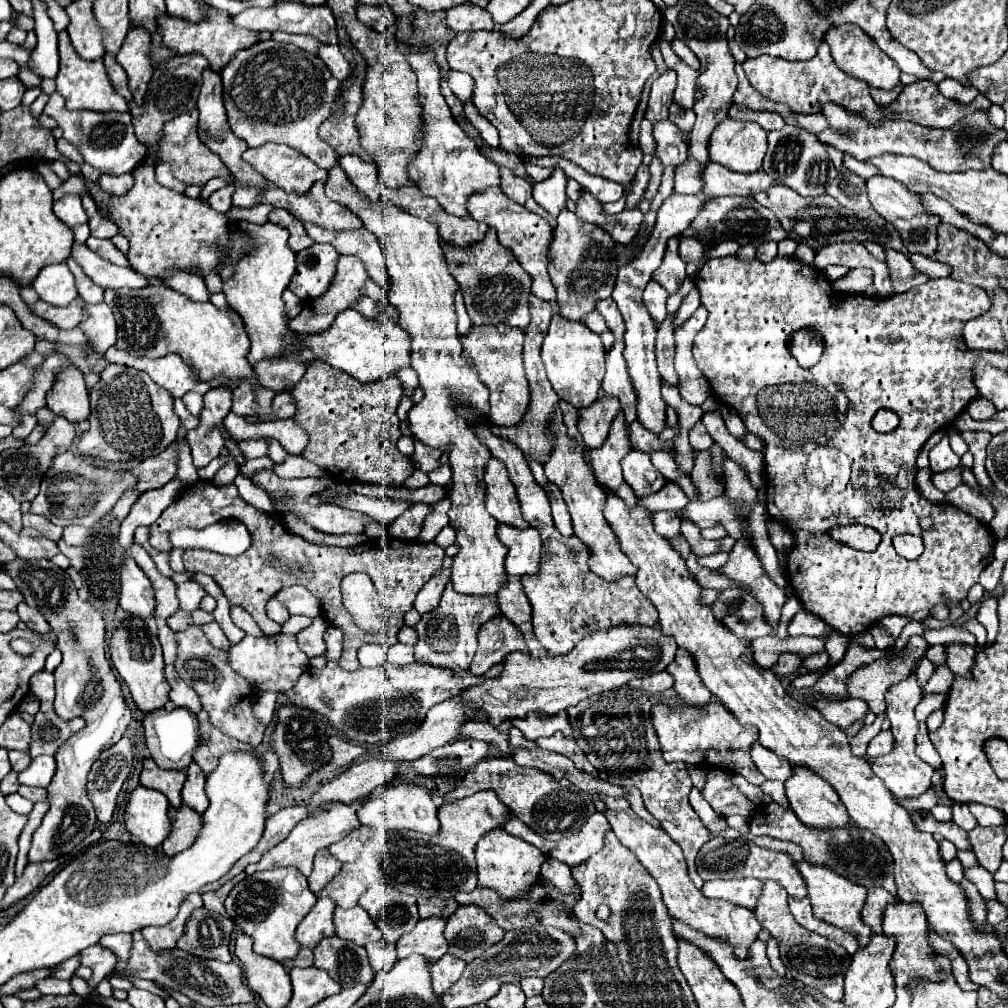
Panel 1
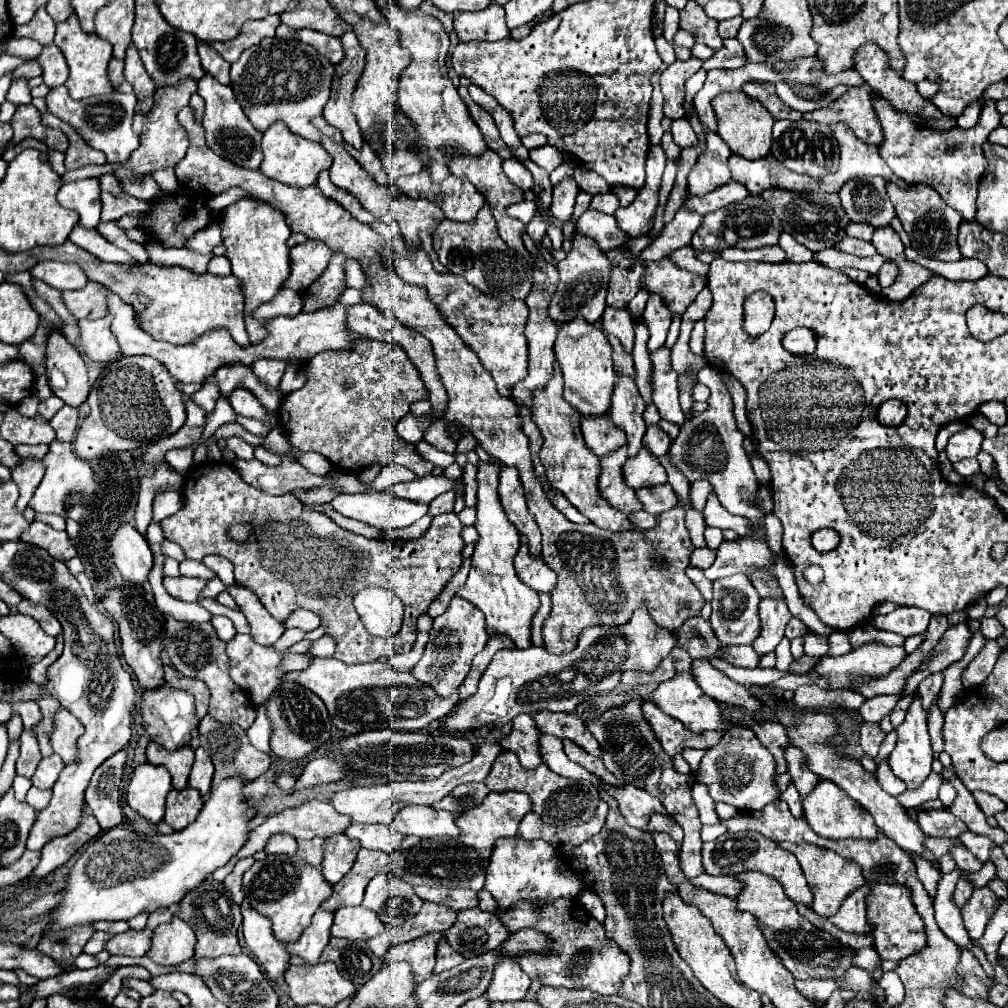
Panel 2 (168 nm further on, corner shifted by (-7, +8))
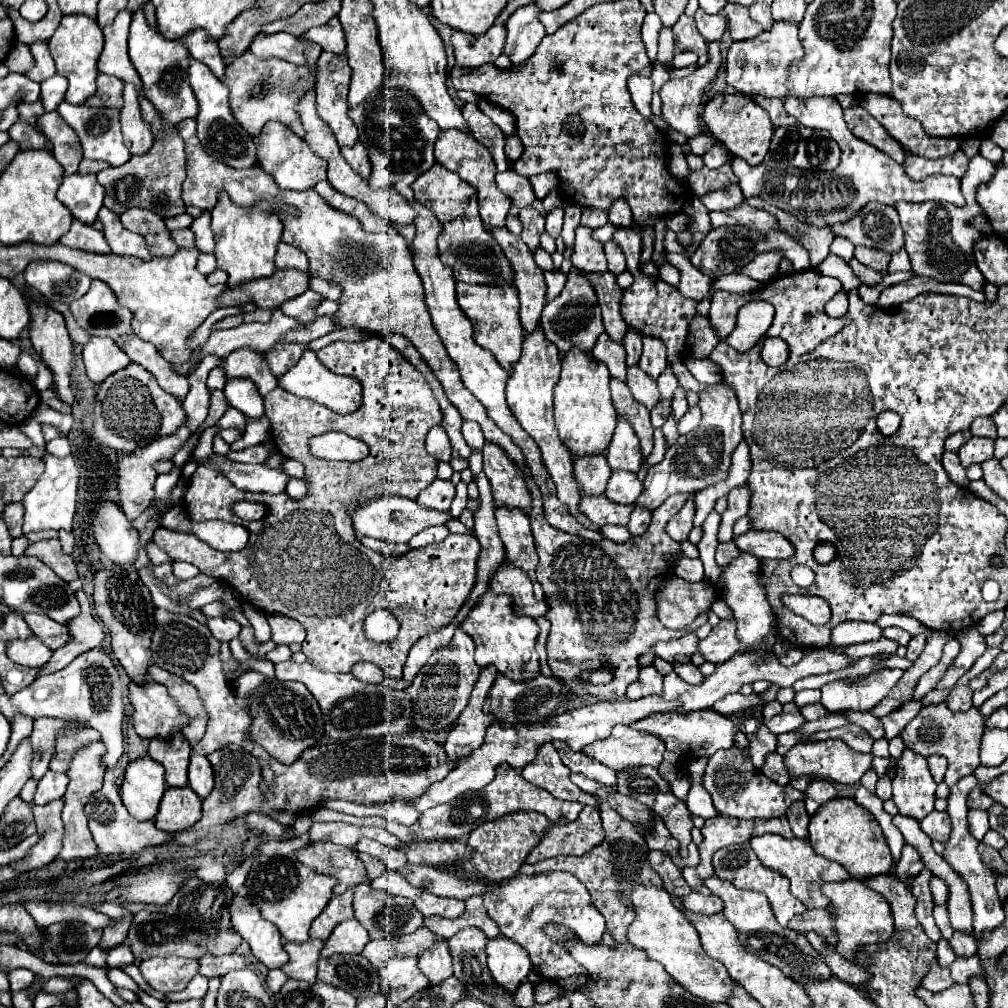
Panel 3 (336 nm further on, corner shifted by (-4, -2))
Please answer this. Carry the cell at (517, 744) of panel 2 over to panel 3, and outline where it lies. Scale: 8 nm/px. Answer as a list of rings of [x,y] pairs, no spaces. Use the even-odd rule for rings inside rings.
[[[545,744],[541,746],[541,752],[537,754],[537,758],[527,764],[525,768],[521,768],[521,776],[527,782],[533,782],[535,786],[545,788],[547,792],[551,792],[555,798],[559,800],[573,800],[573,802],[581,802],[581,804],[589,804],[599,808],[597,798],[581,792],[569,778],[569,768],[561,762],[559,752],[553,744]]]

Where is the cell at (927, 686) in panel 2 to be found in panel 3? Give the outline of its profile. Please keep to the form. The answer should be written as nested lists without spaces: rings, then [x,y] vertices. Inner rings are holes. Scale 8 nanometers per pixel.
[[[937,704],[937,706],[925,706],[919,712],[919,716],[915,716],[907,724],[905,732],[901,732],[901,738],[905,740],[905,746],[915,754],[921,754],[925,758],[929,758],[931,754],[945,756],[949,760],[949,774],[945,776],[945,782],[953,786],[963,776],[973,774],[973,770],[979,766],[981,732],[983,732],[983,716],[977,712],[977,708],[959,714],[951,712],[945,704]]]

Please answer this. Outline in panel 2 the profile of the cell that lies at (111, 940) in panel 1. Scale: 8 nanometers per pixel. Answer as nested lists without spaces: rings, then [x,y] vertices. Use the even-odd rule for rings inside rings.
[[[96,922],[94,928],[96,930],[104,930],[108,934],[120,934],[120,932],[128,932],[130,930],[128,922]]]

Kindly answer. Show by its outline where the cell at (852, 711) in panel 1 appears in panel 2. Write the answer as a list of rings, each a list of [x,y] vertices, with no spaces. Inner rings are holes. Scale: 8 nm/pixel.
[[[876,696],[876,698],[868,698],[858,708],[858,714],[866,722],[880,722],[884,716],[888,716],[892,712],[894,706],[896,706],[896,696]]]

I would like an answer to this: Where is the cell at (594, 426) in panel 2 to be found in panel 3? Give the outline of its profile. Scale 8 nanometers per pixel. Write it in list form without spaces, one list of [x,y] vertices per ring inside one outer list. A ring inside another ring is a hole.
[[[585,456],[581,460],[575,460],[573,474],[581,496],[599,496],[603,494],[605,484],[611,476],[611,468],[605,456]]]

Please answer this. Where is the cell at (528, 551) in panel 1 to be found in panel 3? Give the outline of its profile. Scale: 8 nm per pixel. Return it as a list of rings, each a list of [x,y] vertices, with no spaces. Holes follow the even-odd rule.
[[[501,568],[491,580],[493,594],[505,594],[511,598],[511,608],[517,616],[539,618],[545,616],[547,604],[537,602],[533,596],[533,588],[525,572],[517,572],[515,568]]]

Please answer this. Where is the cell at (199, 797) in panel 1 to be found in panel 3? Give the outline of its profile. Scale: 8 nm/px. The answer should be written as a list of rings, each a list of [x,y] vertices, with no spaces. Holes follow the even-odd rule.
[[[191,754],[191,764],[189,764],[189,786],[197,792],[197,796],[205,798],[213,790],[213,768],[207,756],[201,754]]]

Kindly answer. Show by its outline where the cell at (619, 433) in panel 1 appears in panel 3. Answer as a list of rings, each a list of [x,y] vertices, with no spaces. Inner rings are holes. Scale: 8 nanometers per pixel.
[[[585,496],[579,504],[579,512],[589,518],[597,528],[603,528],[605,524],[619,524],[627,526],[629,514],[633,512],[633,506],[613,504],[611,500],[605,500],[605,496]]]

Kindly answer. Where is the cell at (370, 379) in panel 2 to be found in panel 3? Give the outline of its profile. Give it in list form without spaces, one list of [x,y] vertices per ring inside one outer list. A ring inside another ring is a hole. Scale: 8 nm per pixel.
[[[369,336],[361,342],[333,342],[325,346],[323,350],[317,352],[317,358],[321,364],[325,364],[335,374],[349,374],[363,382],[363,404],[359,410],[347,416],[339,416],[331,412],[329,408],[313,402],[313,400],[303,400],[297,398],[283,388],[275,388],[265,396],[265,416],[271,420],[271,438],[275,448],[287,456],[301,460],[305,464],[305,476],[303,480],[307,482],[309,494],[303,500],[293,500],[285,492],[280,494],[253,494],[253,492],[241,492],[235,488],[225,476],[215,474],[213,470],[203,470],[201,466],[197,472],[191,476],[183,506],[191,522],[203,522],[203,520],[223,520],[223,522],[233,522],[241,524],[249,532],[249,544],[239,550],[239,552],[219,552],[211,548],[207,542],[199,540],[195,534],[185,534],[185,532],[173,532],[167,528],[159,528],[153,534],[153,542],[163,548],[171,560],[183,560],[193,566],[197,566],[203,574],[209,574],[227,586],[235,588],[241,596],[243,602],[253,604],[257,610],[265,610],[267,614],[285,614],[295,620],[299,620],[305,630],[307,638],[303,644],[303,654],[307,656],[307,662],[313,664],[315,668],[323,672],[351,672],[351,666],[365,660],[377,664],[385,678],[395,678],[399,680],[403,674],[403,664],[407,660],[407,654],[411,646],[431,634],[437,632],[453,622],[465,600],[469,598],[473,584],[475,584],[475,574],[477,574],[477,558],[481,552],[481,544],[477,542],[475,536],[465,536],[465,534],[449,534],[441,546],[425,546],[425,548],[415,548],[409,550],[407,554],[399,558],[385,558],[381,552],[365,548],[353,532],[353,522],[349,518],[347,506],[353,508],[359,502],[377,498],[377,496],[387,496],[387,494],[397,494],[405,498],[415,499],[419,492],[427,488],[435,478],[437,478],[437,460],[429,456],[425,450],[425,436],[433,424],[441,422],[441,410],[439,404],[427,386],[425,378],[421,372],[417,372],[403,356],[399,350],[395,350],[385,338],[381,336]],[[329,430],[339,430],[347,432],[353,438],[363,440],[369,444],[371,454],[361,460],[361,462],[327,462],[327,460],[315,460],[315,456],[309,454],[309,438],[317,436],[319,432],[329,432]],[[377,450],[377,452],[375,452]],[[237,500],[261,500],[269,510],[261,518],[261,522],[243,522],[237,516],[231,514],[231,504]],[[309,510],[309,512],[307,512]],[[377,570],[377,574],[375,574]],[[321,604],[329,608],[329,612],[321,612]],[[387,608],[401,624],[397,638],[389,642],[373,642],[365,638],[363,632],[363,620],[369,616],[373,610]]]

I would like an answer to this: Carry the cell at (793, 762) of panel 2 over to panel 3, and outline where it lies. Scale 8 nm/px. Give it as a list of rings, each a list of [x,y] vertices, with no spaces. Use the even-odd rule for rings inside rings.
[[[813,780],[811,786],[809,786],[809,790],[807,790],[805,794],[807,794],[805,808],[807,808],[807,812],[809,812],[811,816],[817,812],[819,806],[823,806],[825,802],[837,798],[835,786],[833,786],[831,782],[827,782],[827,780]]]

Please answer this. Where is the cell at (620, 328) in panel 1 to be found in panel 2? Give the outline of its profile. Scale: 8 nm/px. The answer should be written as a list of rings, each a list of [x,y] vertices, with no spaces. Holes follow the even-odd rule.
[[[606,306],[602,314],[602,330],[614,334],[628,352],[632,350],[632,316],[628,314],[628,308]]]

